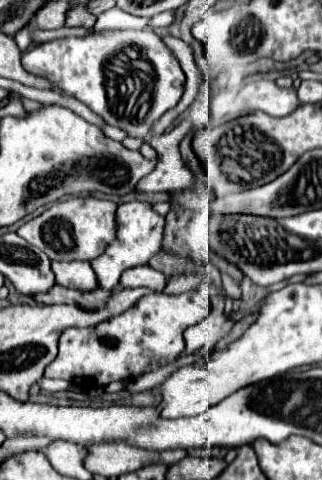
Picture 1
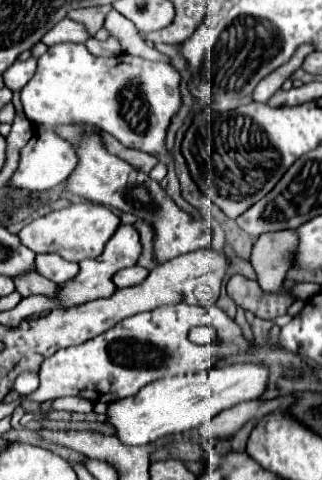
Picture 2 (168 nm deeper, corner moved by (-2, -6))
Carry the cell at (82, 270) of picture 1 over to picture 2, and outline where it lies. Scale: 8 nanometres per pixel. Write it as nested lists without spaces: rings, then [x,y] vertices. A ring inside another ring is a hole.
[[[53,253],[37,255],[37,273],[59,285],[73,279],[73,275],[77,275],[77,271],[79,271],[77,263],[69,263],[65,259],[61,259],[59,255],[53,255]]]

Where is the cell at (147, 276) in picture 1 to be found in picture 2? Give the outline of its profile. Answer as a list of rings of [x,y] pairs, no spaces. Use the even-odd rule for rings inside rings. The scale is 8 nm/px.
[[[133,265],[133,267],[127,267],[127,269],[121,269],[113,275],[113,283],[123,289],[123,287],[133,287],[137,283],[143,283],[143,279],[147,279],[149,271],[145,267],[139,267],[139,265]]]

